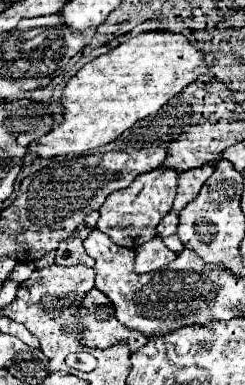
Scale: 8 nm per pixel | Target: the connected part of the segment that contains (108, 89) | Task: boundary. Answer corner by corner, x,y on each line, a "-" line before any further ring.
148,31
148,33
140,33
140,35
136,35
136,37
132,37
132,39
128,39
126,43
122,43
122,45
118,45
118,47
114,47
114,49
110,49
108,53
104,53
104,55
100,55
98,59
94,59
94,61
90,61
90,63
86,63
82,69
78,69
78,73
74,75
74,77
70,77
70,81
66,83
66,87
64,87
64,91
62,91
62,109
64,109
64,113
62,113
62,123
58,123
58,125
54,125
52,127
52,131
48,131
48,135
44,135
44,137
40,137
38,141
34,141
34,143
30,143
28,145
28,153
34,153
36,157
40,157
40,159
54,159
59,156
70,155
70,153
74,153
76,156
86,155
86,153
92,153
94,149
98,149
98,147
102,147
102,145
106,145
106,143
112,143
112,141
116,141
126,129
130,129
138,119
144,119
144,117
148,117
148,115
154,115
154,113
158,113
158,109
162,107
162,105
166,105
176,93
180,93
188,83
192,83
198,75
202,75
202,73
208,73
208,65
204,63
204,59
202,59
202,53
196,49
196,47
192,47
190,45
190,41
184,37
184,35
180,35
180,33
162,33
162,31

